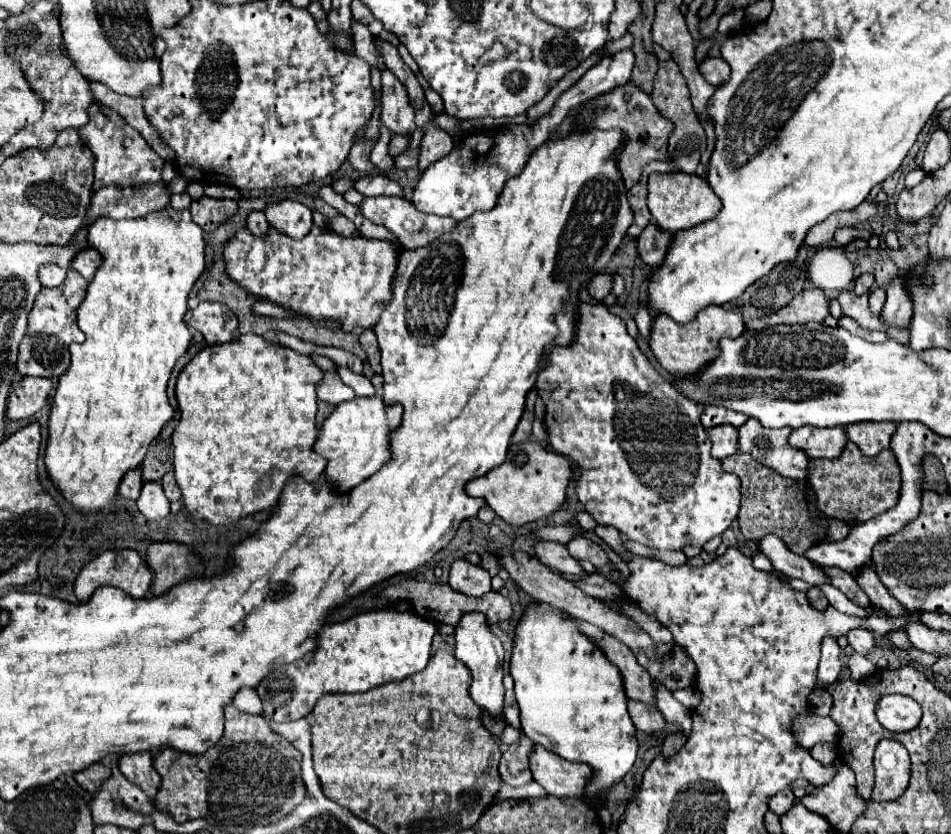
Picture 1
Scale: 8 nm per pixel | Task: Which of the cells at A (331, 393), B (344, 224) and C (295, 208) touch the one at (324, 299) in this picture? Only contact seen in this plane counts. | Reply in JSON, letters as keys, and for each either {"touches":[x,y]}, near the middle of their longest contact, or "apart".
{"A":"apart","B":{"touches":[343,234]},"C":{"touches":[288,235]}}

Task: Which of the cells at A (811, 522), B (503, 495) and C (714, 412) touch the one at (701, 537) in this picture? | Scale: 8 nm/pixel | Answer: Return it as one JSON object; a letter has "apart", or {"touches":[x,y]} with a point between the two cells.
{"A":{"touches":[740,486]},"B":{"touches":[559,453]},"C":{"touches":[701,420]}}

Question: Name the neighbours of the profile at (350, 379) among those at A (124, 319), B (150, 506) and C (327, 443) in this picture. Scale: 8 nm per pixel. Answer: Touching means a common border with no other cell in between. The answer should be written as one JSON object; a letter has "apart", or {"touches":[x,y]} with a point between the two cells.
{"A":"apart","B":"apart","C":{"touches":[364,397]}}

